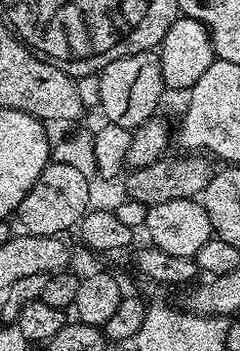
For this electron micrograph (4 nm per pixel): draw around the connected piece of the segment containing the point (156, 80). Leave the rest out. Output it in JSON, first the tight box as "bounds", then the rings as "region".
{"bounds":[98,51,166,131],"region":[[[149,51],[114,59],[114,63],[100,70],[99,76],[101,101],[98,109],[100,113],[104,112],[105,122],[135,131],[157,116],[156,108],[160,105],[160,96],[166,93],[159,52]]]}

